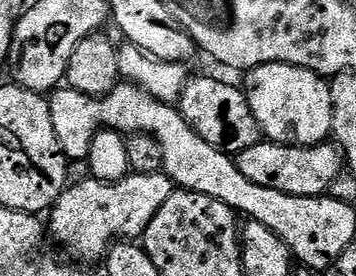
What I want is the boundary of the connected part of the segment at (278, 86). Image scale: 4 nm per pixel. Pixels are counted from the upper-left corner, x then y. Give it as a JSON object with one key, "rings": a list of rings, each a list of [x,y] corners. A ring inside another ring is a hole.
{"rings":[[[269,63],[253,67],[245,76],[244,90],[248,105],[260,125],[263,136],[272,143],[288,143],[292,147],[311,147],[331,138],[332,93],[323,76],[296,65]]]}

